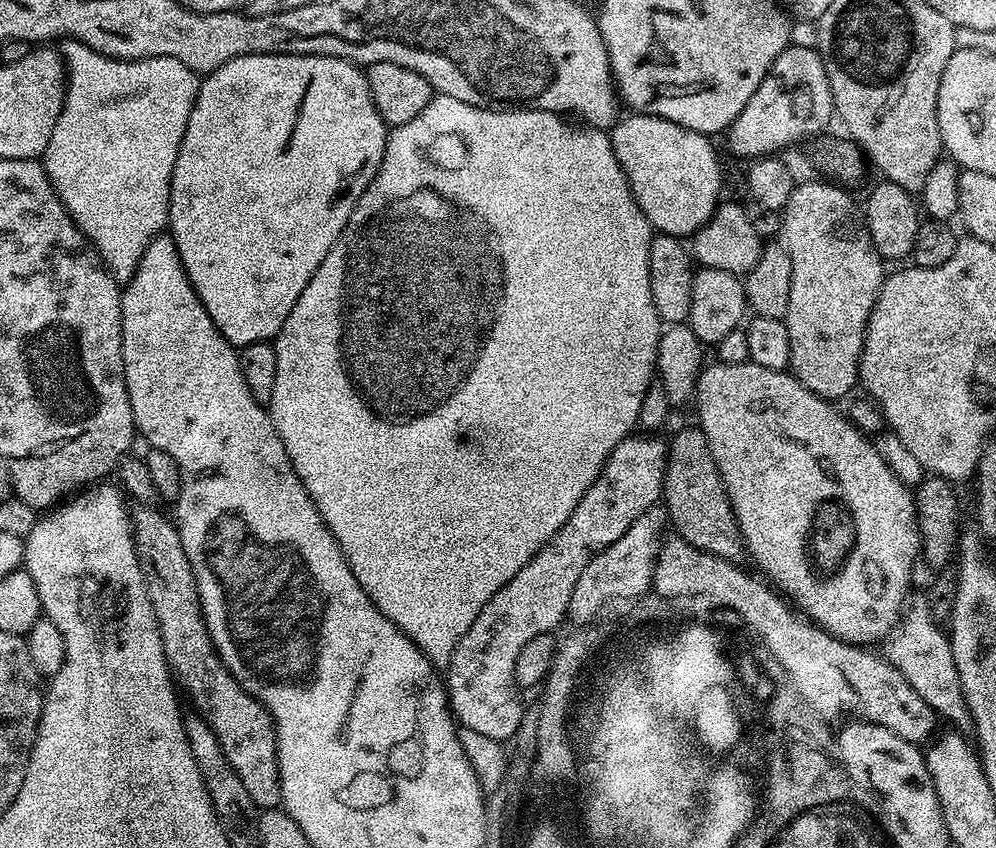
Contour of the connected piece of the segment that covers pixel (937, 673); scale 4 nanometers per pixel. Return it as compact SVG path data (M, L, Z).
M913 599L907 605L900 623L888 633L882 644L882 655L914 686L914 690L936 712L937 717L949 720L953 729L961 733L972 732L970 710L962 694L962 682L958 678L958 666L954 666L954 650L949 633L942 629L941 621L932 615L929 601Z

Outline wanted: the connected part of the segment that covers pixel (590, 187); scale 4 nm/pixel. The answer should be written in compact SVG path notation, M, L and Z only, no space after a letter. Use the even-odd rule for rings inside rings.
M439 94L433 95L432 100L418 114L418 118L410 118L410 122L397 124L388 133L386 150L382 158L382 166L376 177L370 182L370 186L362 194L362 198L354 206L354 214L350 214L350 222L342 230L338 242L322 258L322 266L314 270L314 278L302 290L294 310L286 318L282 330L274 338L276 357L278 358L278 374L274 374L274 394L270 405L272 424L278 430L282 438L282 446L286 446L286 454L292 463L292 469L298 474L298 478L306 486L308 497L316 503L316 509L322 514L326 526L334 534L338 546L344 552L346 562L358 578L362 590L374 602L377 610L390 622L394 622L396 628L403 630L415 644L420 647L432 661L447 666L458 642L462 642L462 634L474 626L474 618L482 614L482 606L558 534L558 530L574 514L574 506L582 502L582 494L590 490L594 478L602 470L606 458L627 436L633 435L637 427L636 419L642 410L642 398L646 398L646 390L654 382L657 375L656 351L659 349L659 340L662 331L662 322L654 310L654 302L650 294L650 242L654 235L652 224L647 220L646 214L638 206L635 196L628 185L626 174L620 168L619 160L611 146L609 133L604 130L583 130L584 132L572 132L563 115L555 112L539 112L536 108L513 108L511 110L497 110L495 108L479 108L470 106L466 102L458 102L458 98L450 98ZM624 322L640 322L644 324L644 332L636 328L636 336L644 336L640 344L636 340L624 340ZM648 324L652 324L652 340L648 340ZM632 360L636 360L636 368L648 368L651 376L624 376L624 364L632 368Z

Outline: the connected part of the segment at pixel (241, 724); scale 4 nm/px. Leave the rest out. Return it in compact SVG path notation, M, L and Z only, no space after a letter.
M133 503L130 508L132 521L132 537L136 553L140 559L140 569L146 582L146 590L150 594L150 606L154 606L154 618L160 627L160 637L164 647L164 657L168 659L169 669L175 683L188 695L193 704L195 715L200 716L214 730L214 738L222 746L222 754L226 754L226 762L234 766L234 774L242 778L242 786L246 786L250 798L254 798L257 809L275 808L280 804L280 771L278 770L278 750L276 749L276 723L272 716L255 698L226 670L222 658L216 652L214 642L206 630L206 622L202 614L202 606L198 598L198 586L194 582L194 570L190 570L190 558L186 558L186 550L182 550L182 538L178 534L175 523L159 512L159 507L151 504Z

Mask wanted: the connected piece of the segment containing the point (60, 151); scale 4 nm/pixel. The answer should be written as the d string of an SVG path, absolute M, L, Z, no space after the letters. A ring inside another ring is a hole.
M78 40L63 41L62 55L66 65L64 108L54 134L50 134L42 163L60 201L100 253L105 268L115 280L126 282L134 274L146 246L168 228L174 162L190 122L190 110L198 98L201 77L182 66L178 58L115 60L90 50L90 46Z

